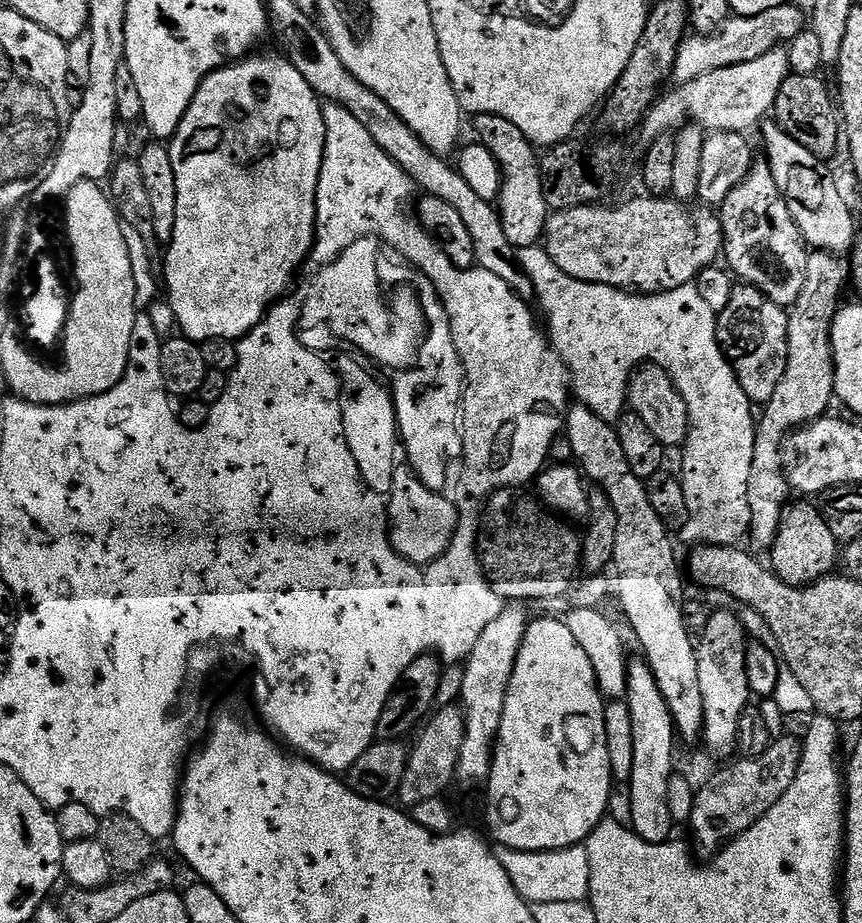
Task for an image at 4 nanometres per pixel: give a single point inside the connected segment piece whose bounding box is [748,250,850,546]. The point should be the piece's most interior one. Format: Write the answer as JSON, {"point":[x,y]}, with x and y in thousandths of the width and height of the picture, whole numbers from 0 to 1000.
{"point":[937,418]}

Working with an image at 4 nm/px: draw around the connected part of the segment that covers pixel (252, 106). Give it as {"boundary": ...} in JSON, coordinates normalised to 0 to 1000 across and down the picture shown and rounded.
{"boundary":[[[289,59],[273,67],[266,67],[259,74],[253,74],[237,83],[220,115],[213,120],[211,132],[204,138],[204,143],[194,157],[197,176],[202,176],[202,189],[206,197],[206,228],[202,236],[200,259],[193,264],[195,278],[190,282],[188,303],[190,308],[195,307],[193,325],[200,332],[208,359],[219,368],[229,371],[244,366],[277,369],[278,365],[300,350],[305,342],[312,341],[313,335],[329,320],[328,302],[332,301],[332,293],[342,299],[349,294],[349,286],[357,281],[365,258],[367,206],[376,174],[376,155],[378,154],[378,132],[374,109],[360,93],[360,89],[355,89],[355,85],[350,85],[350,80],[346,80],[346,76],[341,76],[339,68],[328,60],[297,60]]]}

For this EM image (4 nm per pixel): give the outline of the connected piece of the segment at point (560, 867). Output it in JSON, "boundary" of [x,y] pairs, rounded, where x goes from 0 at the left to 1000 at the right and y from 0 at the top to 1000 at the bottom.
{"boundary":[[[574,915],[572,923],[592,949],[597,963],[615,979],[679,976],[682,972],[684,938],[682,920],[679,915],[651,919],[640,923],[596,922],[592,918]]]}

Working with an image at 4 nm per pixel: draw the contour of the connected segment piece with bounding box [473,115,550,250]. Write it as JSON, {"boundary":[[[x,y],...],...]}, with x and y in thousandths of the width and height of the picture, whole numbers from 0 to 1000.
{"boundary":[[[551,125],[550,141],[557,150],[558,159],[568,163],[580,184],[580,206],[575,226],[582,247],[594,269],[607,271],[628,261],[638,226],[629,210],[625,166],[606,141],[581,125]]]}

